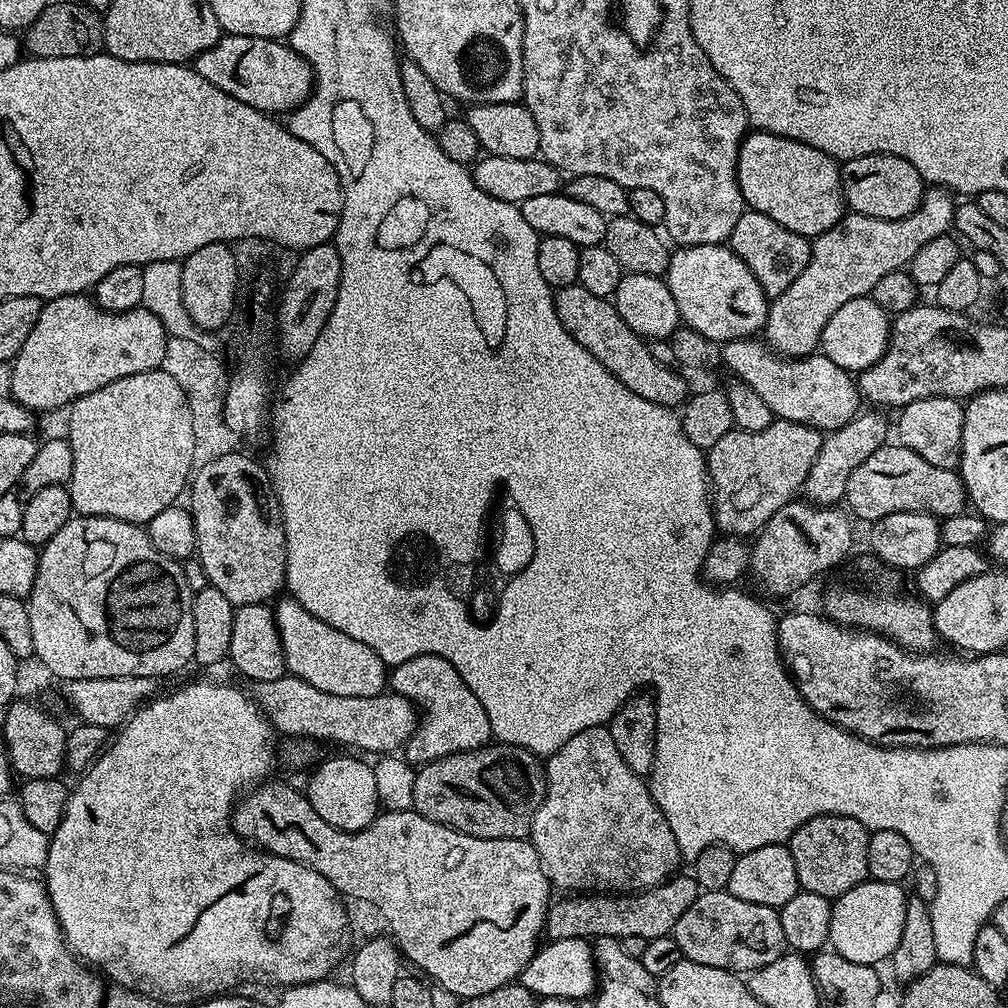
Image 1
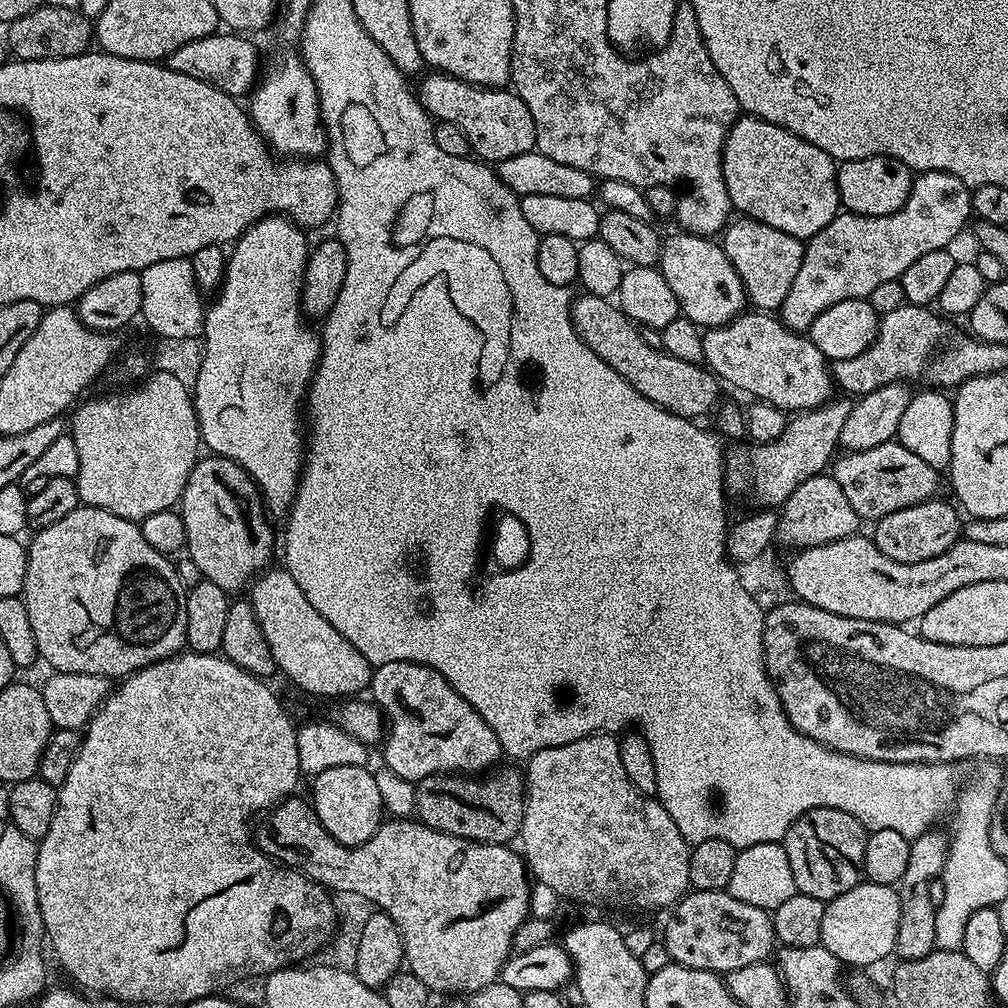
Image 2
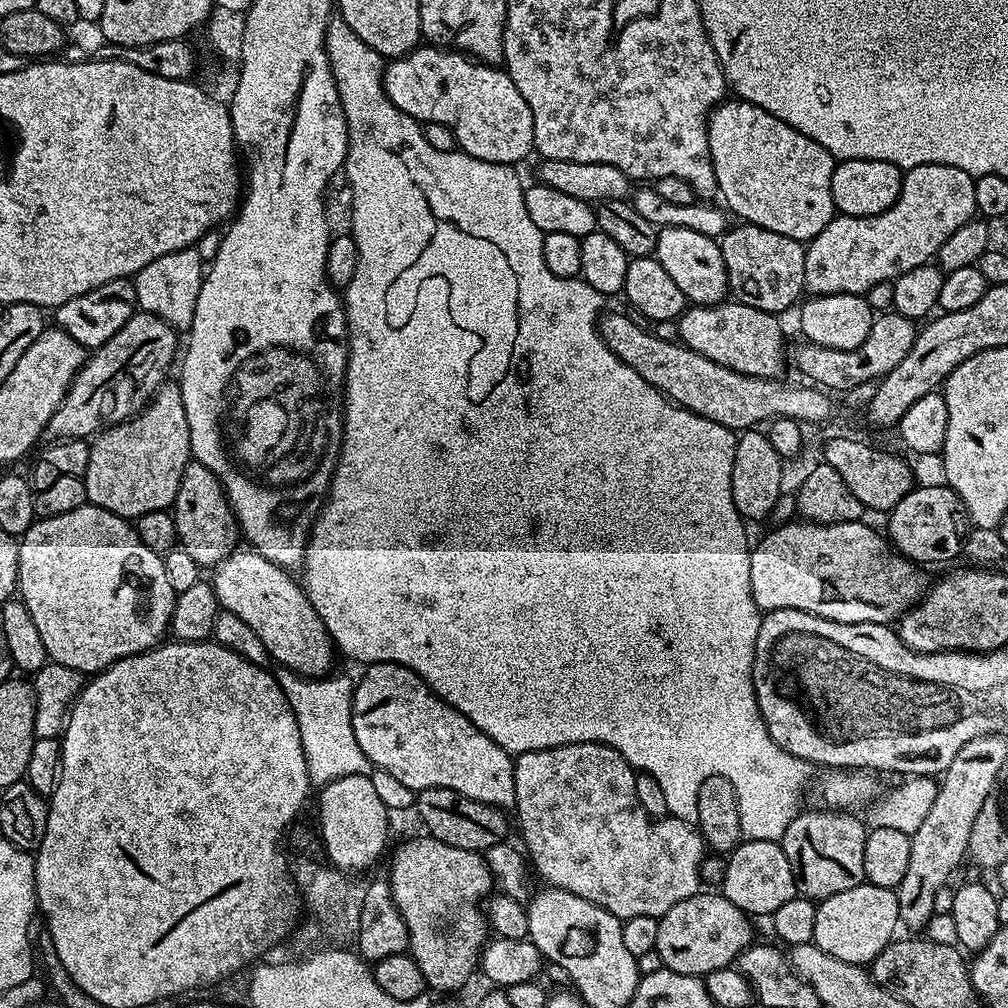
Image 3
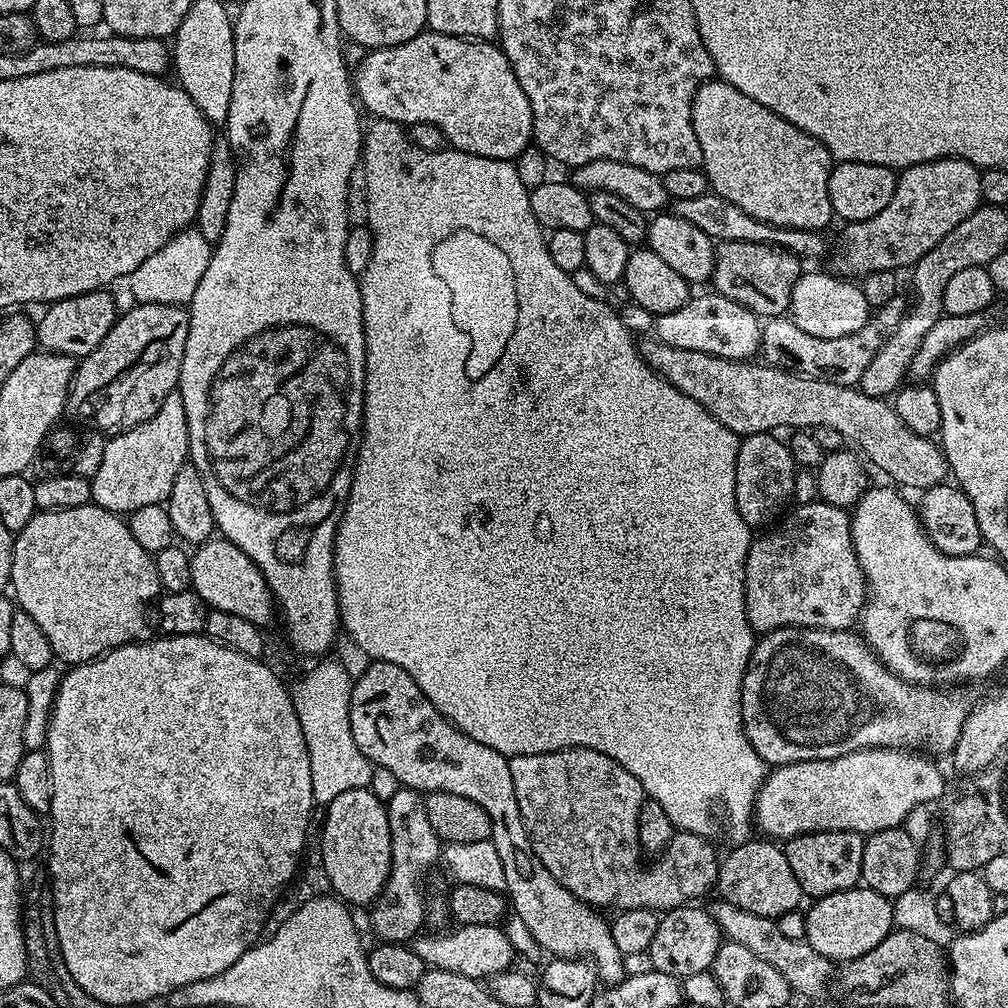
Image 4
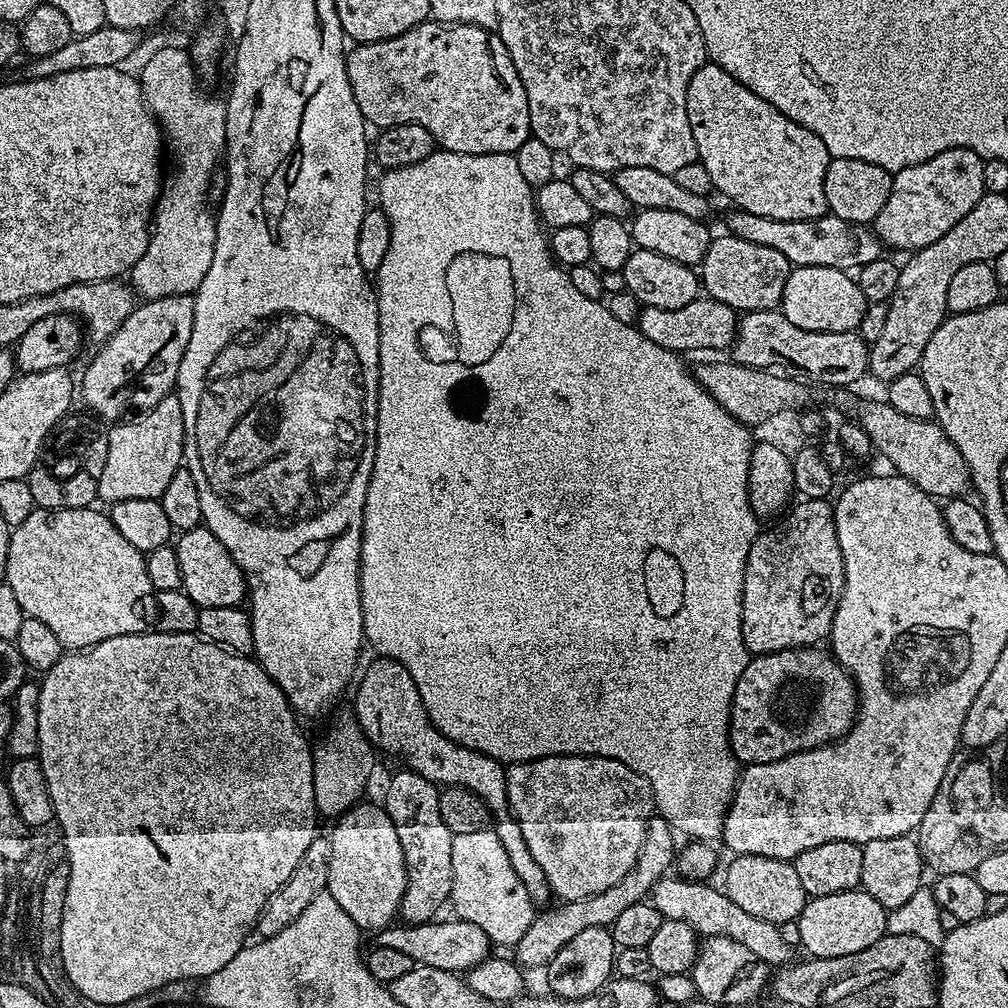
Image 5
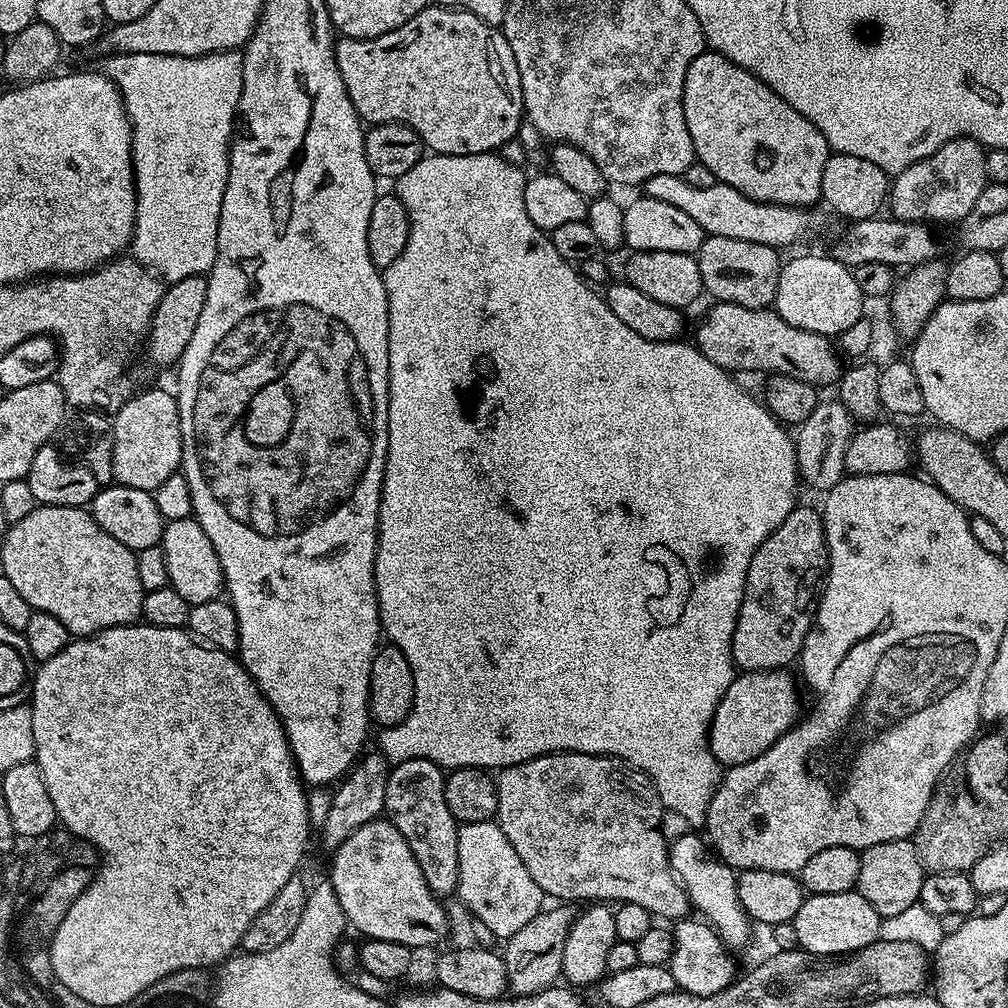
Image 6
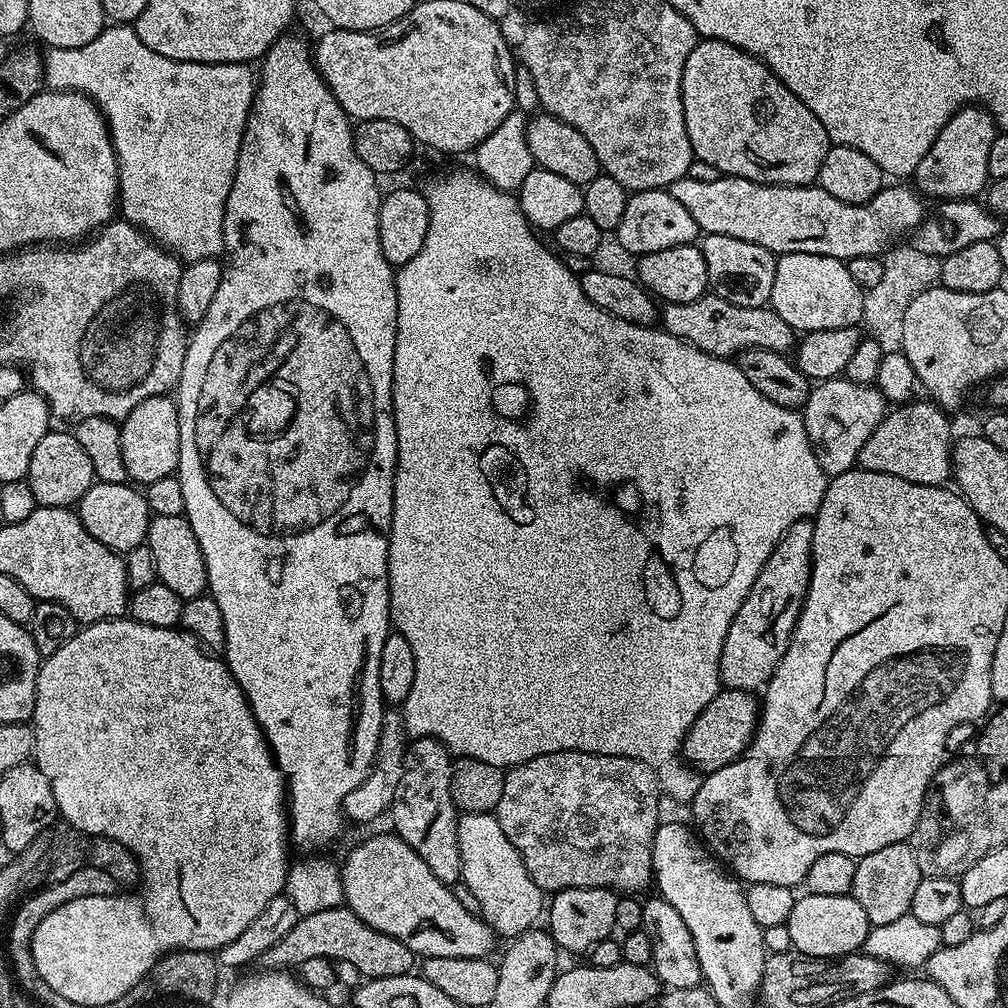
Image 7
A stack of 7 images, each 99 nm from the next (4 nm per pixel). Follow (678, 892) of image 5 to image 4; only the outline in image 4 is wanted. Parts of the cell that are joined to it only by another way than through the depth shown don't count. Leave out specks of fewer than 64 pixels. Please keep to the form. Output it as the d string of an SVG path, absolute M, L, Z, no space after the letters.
M720 902L717 905L717 908L714 908L714 915L721 933L731 943L746 946L746 950L758 954L758 958L762 958L762 962L770 962L770 966L774 966L774 970L778 970L778 974L782 974L782 978L786 978L786 982L797 997L809 996L812 1000L820 1000L827 994L828 983L831 980L833 983L834 980L833 961L818 954L818 950L814 950L808 945L807 939L795 940L784 937L779 932L775 919L771 916L750 914L750 910L742 910L733 904Z

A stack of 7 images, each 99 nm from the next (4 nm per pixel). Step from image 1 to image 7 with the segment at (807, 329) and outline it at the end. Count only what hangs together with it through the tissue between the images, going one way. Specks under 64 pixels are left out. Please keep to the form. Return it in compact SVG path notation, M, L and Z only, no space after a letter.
M969 106L958 109L946 126L942 126L938 138L934 138L934 146L926 150L922 162L918 162L914 173L916 191L925 197L941 196L944 202L979 197L990 183L986 161L997 134L996 122L986 108Z

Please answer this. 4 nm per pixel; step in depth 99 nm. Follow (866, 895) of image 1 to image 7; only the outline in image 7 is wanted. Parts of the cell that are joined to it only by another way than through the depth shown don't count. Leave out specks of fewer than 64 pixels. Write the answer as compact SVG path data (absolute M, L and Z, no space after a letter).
M804 894L799 897L790 910L787 923L790 930L790 942L795 951L807 956L849 956L851 952L861 951L864 939L868 936L869 923L866 910L858 906L852 895L827 896L826 894Z

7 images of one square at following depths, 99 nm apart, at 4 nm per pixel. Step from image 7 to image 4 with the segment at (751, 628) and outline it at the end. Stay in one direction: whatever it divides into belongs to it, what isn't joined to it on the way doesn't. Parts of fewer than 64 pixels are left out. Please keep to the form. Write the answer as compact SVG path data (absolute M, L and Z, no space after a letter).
M817 498L811 504L793 507L768 531L772 530L773 532L768 532L757 540L755 537L749 543L748 557L744 563L744 601L750 626L760 634L779 628L821 628L831 632L851 629L864 611L864 602L868 598L868 582L852 545L849 513Z

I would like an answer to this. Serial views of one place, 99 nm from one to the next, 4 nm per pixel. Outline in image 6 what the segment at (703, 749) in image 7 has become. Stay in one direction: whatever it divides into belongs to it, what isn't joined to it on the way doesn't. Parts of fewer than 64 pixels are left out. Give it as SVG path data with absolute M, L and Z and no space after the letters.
M778 668L769 672L740 672L730 682L726 694L722 694L718 702L708 731L708 745L721 766L745 764L766 754L782 734L796 727L801 712L796 701L797 677L790 673Z

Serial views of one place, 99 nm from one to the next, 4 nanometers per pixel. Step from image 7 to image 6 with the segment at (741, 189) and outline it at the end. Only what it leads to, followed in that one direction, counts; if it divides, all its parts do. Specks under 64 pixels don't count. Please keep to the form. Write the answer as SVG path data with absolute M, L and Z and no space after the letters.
M654 174L654 178L643 184L642 192L650 198L658 198L658 202L667 202L668 205L682 210L689 218L694 218L694 222L698 222L698 226L702 226L707 235L742 238L742 242L762 242L762 246L777 250L785 250L791 244L814 235L824 224L816 210L751 200L746 198L746 194L734 190L734 186L719 182L700 189L699 186L690 186L690 182L686 182L683 176L674 174Z

